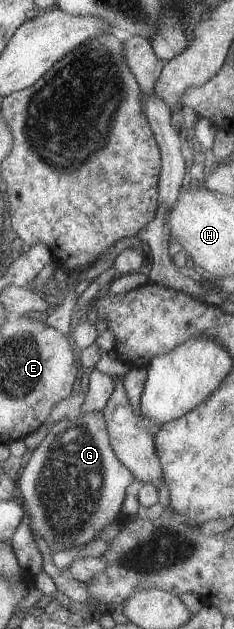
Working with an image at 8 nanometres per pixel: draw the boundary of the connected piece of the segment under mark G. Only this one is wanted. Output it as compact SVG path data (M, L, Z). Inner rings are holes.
M102 412L79 414L71 421L61 419L48 427L47 434L28 457L17 483L21 492L22 507L29 519L28 527L47 545L71 549L83 547L98 539L99 533L112 521L119 519L120 507L125 497L125 487L133 481L132 473L125 469L110 446Z

